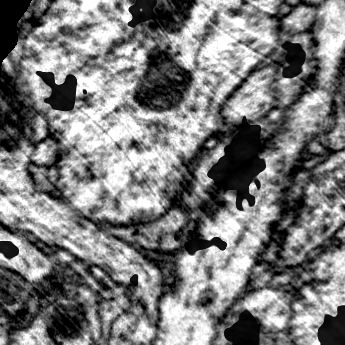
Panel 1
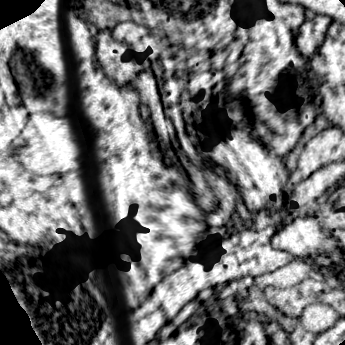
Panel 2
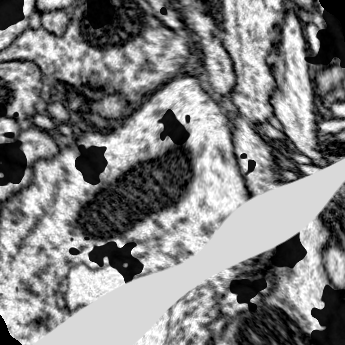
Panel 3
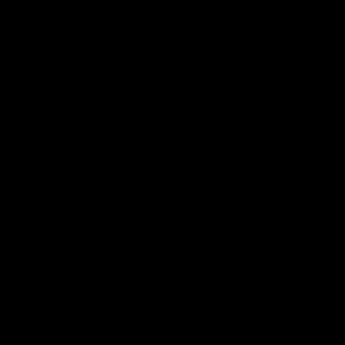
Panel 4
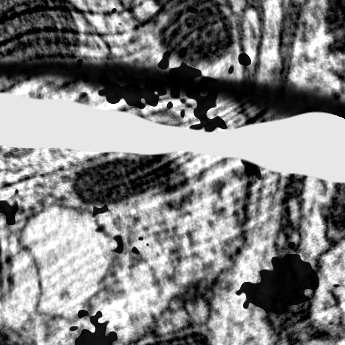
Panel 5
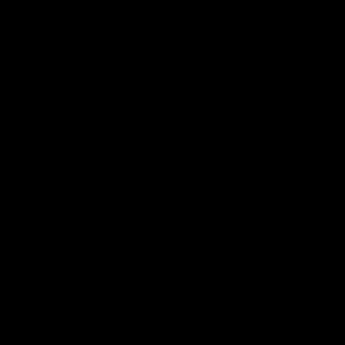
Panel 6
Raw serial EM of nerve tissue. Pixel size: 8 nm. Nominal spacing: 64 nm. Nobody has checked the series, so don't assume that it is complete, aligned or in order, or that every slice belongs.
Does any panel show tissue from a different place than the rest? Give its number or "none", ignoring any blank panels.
none

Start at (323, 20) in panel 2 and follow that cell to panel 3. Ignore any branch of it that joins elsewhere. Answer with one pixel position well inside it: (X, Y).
(58, 21)

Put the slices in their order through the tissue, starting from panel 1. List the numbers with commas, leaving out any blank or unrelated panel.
1, 2, 5, 3

